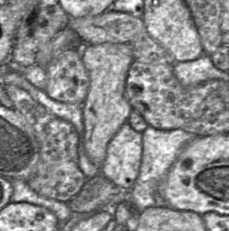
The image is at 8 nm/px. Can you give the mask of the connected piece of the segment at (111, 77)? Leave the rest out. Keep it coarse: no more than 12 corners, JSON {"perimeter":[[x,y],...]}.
{"perimeter":[[83,45],[90,87],[84,147],[101,168],[133,110],[125,94],[132,50]]}

